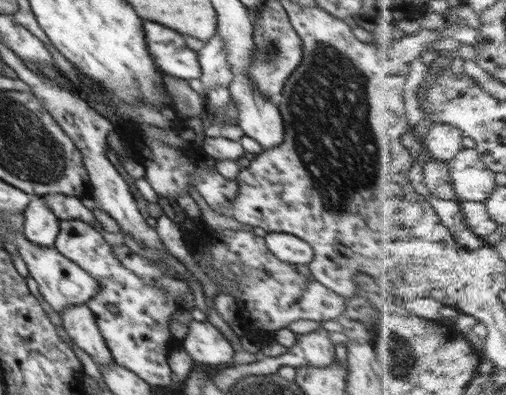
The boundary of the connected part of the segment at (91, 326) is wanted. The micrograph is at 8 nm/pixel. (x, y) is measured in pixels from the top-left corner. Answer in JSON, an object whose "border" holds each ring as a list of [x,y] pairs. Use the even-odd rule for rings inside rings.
{"border":[[[86,303],[66,308],[61,317],[68,336],[81,350],[89,354],[98,367],[114,362],[113,355],[97,328],[94,314]]]}

